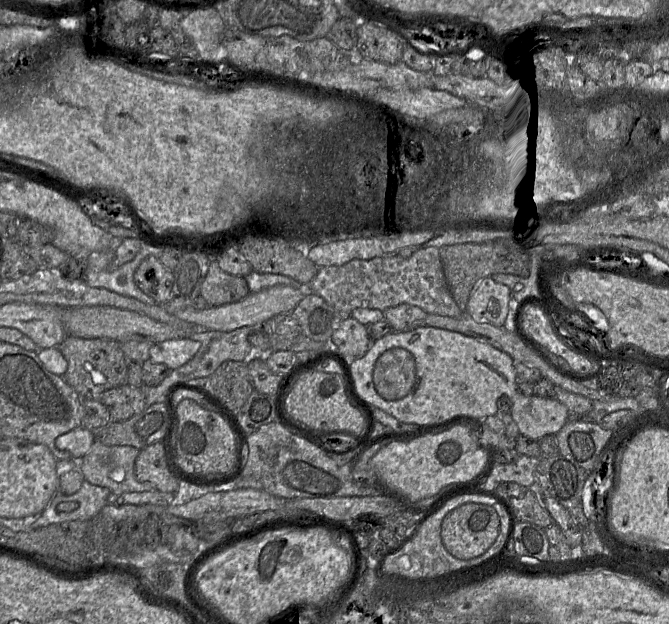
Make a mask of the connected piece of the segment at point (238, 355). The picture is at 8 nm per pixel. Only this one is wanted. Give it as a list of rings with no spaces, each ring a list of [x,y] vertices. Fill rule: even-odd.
[[[243,326],[231,331],[205,330],[190,334],[190,339],[201,343],[201,347],[194,357],[181,367],[171,371],[157,386],[145,386],[144,394],[146,407],[167,399],[171,389],[180,381],[189,381],[196,378],[209,377],[225,361],[247,361],[253,354],[253,348],[248,336],[253,327]]]

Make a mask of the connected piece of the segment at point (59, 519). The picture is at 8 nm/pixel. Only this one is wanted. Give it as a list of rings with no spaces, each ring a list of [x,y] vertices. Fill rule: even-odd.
[[[59,478],[59,491],[56,493],[56,495],[53,497],[53,499],[50,501],[48,506],[41,512],[39,516],[34,517],[31,520],[31,530],[45,527],[51,524],[56,523],[63,523],[63,522],[70,522],[70,521],[88,521],[92,518],[96,517],[101,509],[111,501],[112,498],[115,498],[116,496],[113,496],[112,492],[106,488],[106,487],[100,487],[97,485],[92,485],[88,481],[84,480],[82,483],[82,486],[80,489],[72,494],[72,495],[65,495],[60,492],[60,478]]]

